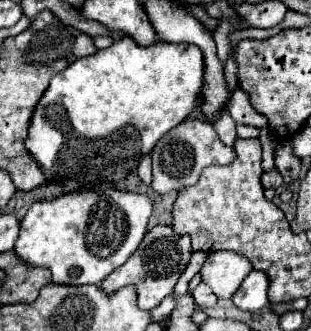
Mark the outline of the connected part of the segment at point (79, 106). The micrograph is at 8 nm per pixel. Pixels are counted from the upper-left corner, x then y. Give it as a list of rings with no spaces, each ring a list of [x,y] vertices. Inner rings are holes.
[[[119,38],[109,48],[75,60],[61,70],[61,74],[51,78],[29,120],[25,148],[31,152],[47,180],[61,184],[63,194],[93,190],[105,182],[123,182],[127,174],[137,172],[139,158],[147,156],[165,132],[181,124],[191,114],[201,88],[203,56],[197,46],[157,42],[141,48],[131,38]]]

